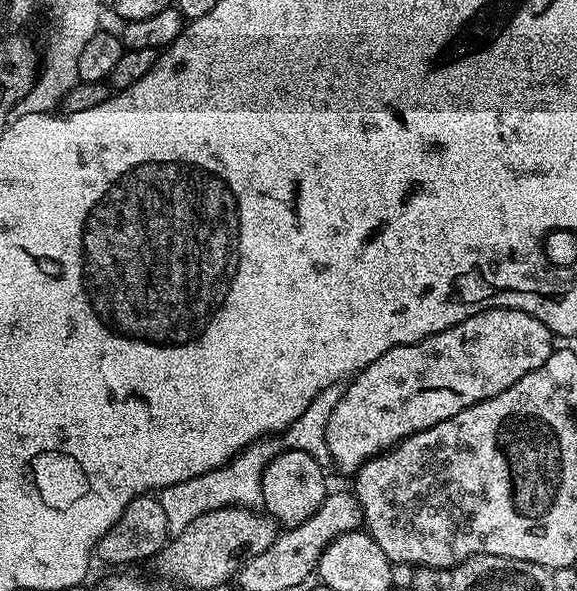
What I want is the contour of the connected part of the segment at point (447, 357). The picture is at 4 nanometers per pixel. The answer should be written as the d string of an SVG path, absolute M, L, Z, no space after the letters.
M483 309L443 332L424 338L422 342L392 346L383 352L383 356L379 356L379 360L367 364L365 370L358 370L352 381L342 389L341 398L335 404L325 429L332 465L337 465L348 476L356 475L364 462L392 450L405 438L443 420L451 420L451 416L459 416L459 412L491 396L499 396L499 392L507 392L515 380L523 380L527 372L535 372L535 368L539 368L539 364L553 354L553 342L555 335L552 331L527 312Z

